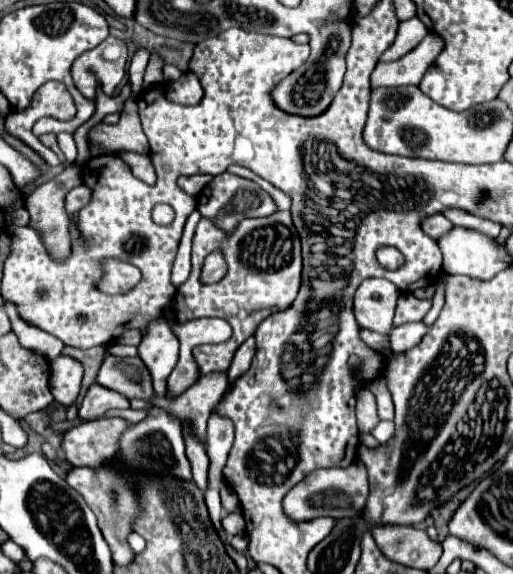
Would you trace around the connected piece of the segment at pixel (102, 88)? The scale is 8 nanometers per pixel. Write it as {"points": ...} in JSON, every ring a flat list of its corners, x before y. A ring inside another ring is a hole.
{"points":[[99,47,83,53,71,69,75,87,89,99,95,99,97,91,113,95,115,87,125,75,125,67,117,67,121,63,125,65,125,61,107,59,105,51,99,51]]}

